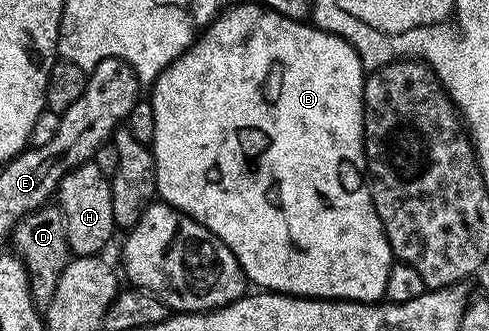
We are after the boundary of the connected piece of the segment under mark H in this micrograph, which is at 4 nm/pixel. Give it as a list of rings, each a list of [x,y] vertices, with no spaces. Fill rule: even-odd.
[[[95,161],[78,165],[66,177],[62,177],[58,192],[58,206],[66,221],[66,233],[69,252],[82,256],[100,255],[109,243],[112,233],[117,230],[114,221],[114,204],[110,201],[112,185],[109,176],[98,169]]]

